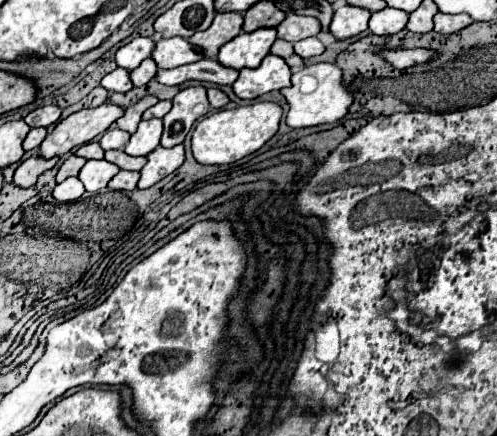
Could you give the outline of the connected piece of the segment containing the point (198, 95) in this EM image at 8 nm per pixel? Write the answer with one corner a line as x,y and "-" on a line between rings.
200,84
188,86
174,96
172,110
162,118
164,120
164,134
162,146
170,148
182,144
192,124
210,112
210,104
206,98
206,88

